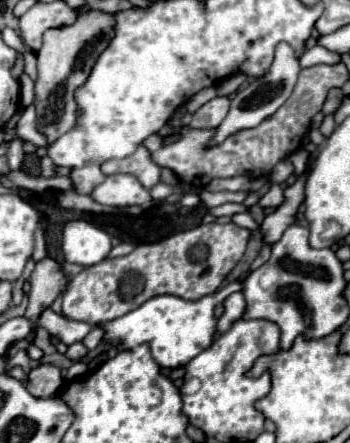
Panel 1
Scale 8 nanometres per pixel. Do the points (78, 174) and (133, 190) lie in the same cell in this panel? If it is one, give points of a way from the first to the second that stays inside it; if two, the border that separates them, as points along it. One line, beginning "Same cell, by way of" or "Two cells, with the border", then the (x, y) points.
Two cells, with the border (90, 195), (92, 193), (92, 190), (94, 190), (94, 188), (96, 188), (98, 184), (102, 184), (102, 182), (104, 182), (105, 176)

